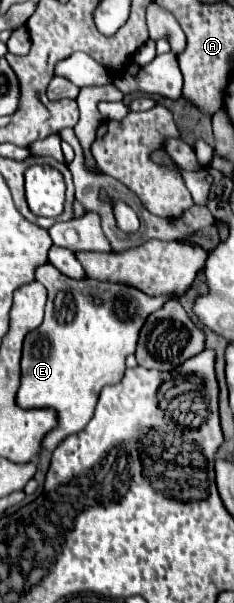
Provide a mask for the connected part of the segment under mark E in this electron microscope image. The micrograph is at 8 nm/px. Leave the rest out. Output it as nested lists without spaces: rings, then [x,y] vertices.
[[[42,264],[36,270],[36,280],[42,282],[48,290],[48,302],[46,302],[46,316],[40,328],[32,330],[24,338],[22,348],[22,362],[20,362],[20,388],[16,392],[16,404],[20,408],[38,410],[38,408],[52,408],[58,414],[58,426],[50,434],[46,434],[41,443],[41,450],[53,452],[70,434],[80,432],[92,418],[98,394],[104,386],[118,384],[126,370],[126,356],[134,352],[138,332],[142,328],[142,322],[148,318],[150,312],[156,312],[166,300],[164,298],[150,298],[136,288],[110,284],[110,282],[98,282],[92,278],[86,280],[72,280],[64,274],[60,274],[54,266]]]

